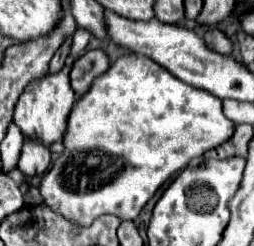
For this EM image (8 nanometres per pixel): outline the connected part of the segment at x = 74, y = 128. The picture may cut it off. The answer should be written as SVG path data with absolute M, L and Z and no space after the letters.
M129 53L119 57L93 81L91 89L75 101L63 135L65 151L51 161L49 169L41 175L39 193L53 211L79 225L91 225L97 217L107 213L119 219L135 219L167 179L205 151L225 143L233 131L235 125L223 115L221 99L181 83L149 57Z

